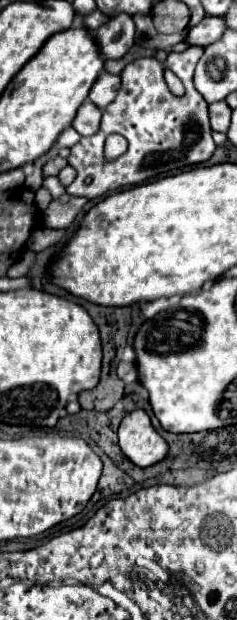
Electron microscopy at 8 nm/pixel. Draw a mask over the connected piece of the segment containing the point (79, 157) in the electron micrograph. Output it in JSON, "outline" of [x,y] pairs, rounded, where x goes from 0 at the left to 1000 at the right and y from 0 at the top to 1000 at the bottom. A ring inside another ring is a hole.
{"outline":[[[814,73],[772,85],[722,82],[696,102],[671,102],[654,92],[603,92],[603,95],[570,95],[519,111],[511,144],[485,163],[435,179],[426,208],[384,221],[342,221],[342,227],[300,237],[291,266],[316,269],[325,285],[283,302],[291,315],[401,321],[502,302],[586,298],[603,292],[764,273],[781,266],[857,263],[899,250],[907,231],[882,202],[882,169],[873,163],[857,163],[848,150],[814,137],[814,115],[848,89],[857,89],[857,76]],[[696,108],[713,108],[772,131],[781,140],[772,156],[738,156],[713,147],[688,124]],[[468,215],[519,218],[544,227],[544,240],[511,253],[477,260],[443,260],[435,231],[443,221]],[[359,285],[392,285],[384,298],[359,298]]]}

